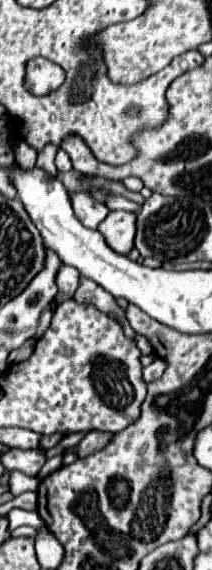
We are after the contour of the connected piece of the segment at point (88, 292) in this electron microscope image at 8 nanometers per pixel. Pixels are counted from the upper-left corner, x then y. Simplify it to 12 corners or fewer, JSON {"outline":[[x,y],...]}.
{"outline":[[81,279],[75,303],[87,303],[117,317],[127,337],[137,335],[125,319],[125,309],[91,279]]}

